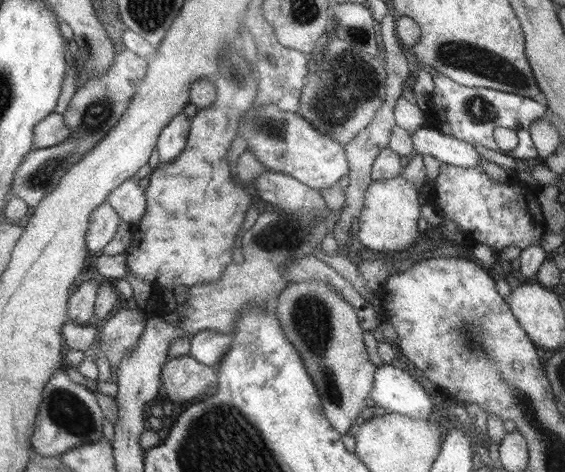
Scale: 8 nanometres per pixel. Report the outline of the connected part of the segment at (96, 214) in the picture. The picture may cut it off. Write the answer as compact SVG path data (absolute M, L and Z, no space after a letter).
M105 202L93 211L86 231L86 248L89 255L99 253L115 237L119 222L118 213Z

